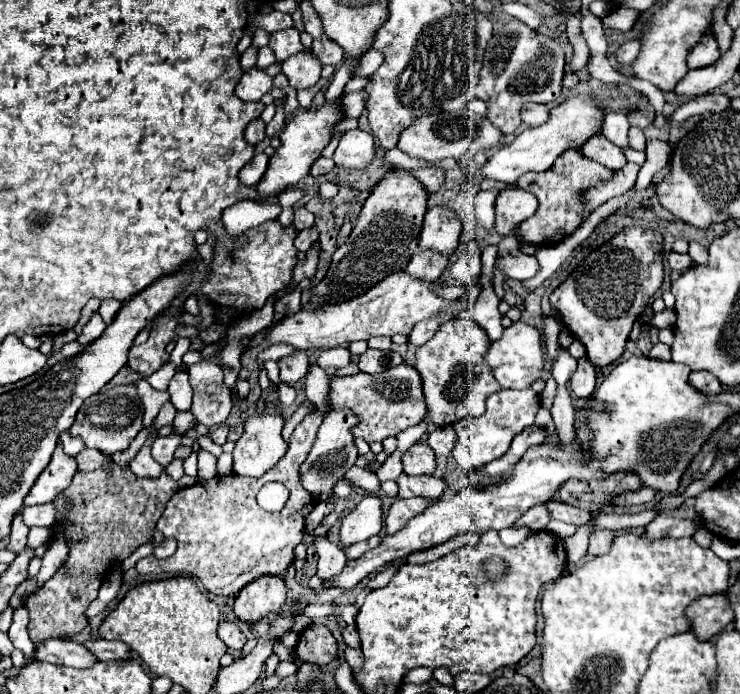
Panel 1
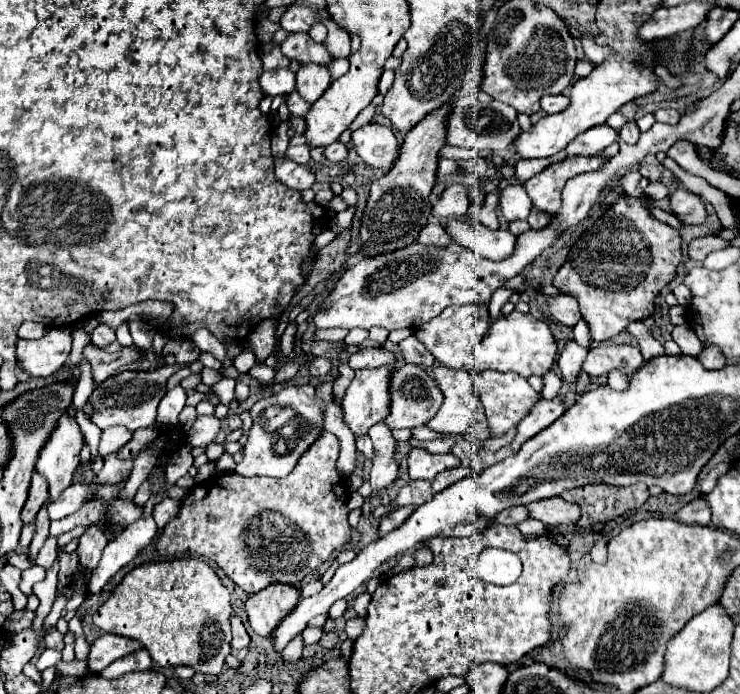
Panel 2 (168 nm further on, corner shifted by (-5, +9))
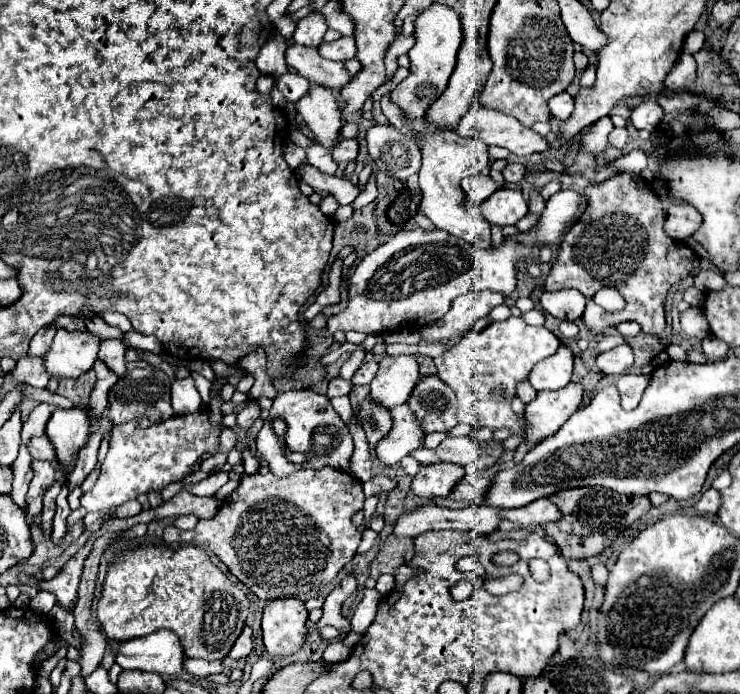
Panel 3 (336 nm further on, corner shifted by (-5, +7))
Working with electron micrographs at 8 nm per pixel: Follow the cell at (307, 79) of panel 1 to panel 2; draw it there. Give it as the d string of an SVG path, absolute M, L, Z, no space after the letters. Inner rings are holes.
M299 63L297 69L297 93L307 101L317 101L325 89L331 85L331 75L325 65L319 63Z

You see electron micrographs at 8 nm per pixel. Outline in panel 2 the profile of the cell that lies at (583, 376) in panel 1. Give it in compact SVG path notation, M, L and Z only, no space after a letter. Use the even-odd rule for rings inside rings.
M599 345L589 349L589 355L583 363L587 375L607 375L611 369L635 371L645 363L641 351L633 345Z

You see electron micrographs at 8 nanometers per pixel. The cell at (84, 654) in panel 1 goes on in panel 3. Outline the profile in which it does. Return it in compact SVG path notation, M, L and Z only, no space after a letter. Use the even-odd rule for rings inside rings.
M157 631L141 639L125 641L115 659L123 669L139 669L161 675L177 675L183 669L185 653L175 633Z

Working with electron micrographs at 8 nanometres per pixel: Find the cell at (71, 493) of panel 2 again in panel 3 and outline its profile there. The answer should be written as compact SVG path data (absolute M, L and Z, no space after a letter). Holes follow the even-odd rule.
M199 409L197 413L175 415L163 423L151 427L139 427L137 421L123 425L113 425L109 439L109 453L101 467L95 487L81 497L81 505L87 511L117 509L125 501L137 499L149 491L161 491L169 483L183 481L193 473L195 465L201 465L205 453L213 455L219 451L219 435L223 425L213 425L209 421L209 409Z

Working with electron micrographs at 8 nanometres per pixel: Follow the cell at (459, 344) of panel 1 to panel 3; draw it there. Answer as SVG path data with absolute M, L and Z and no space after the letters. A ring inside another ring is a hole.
M473 291L467 295L461 295L453 301L451 309L435 323L421 329L421 337L427 343L437 343L443 339L449 339L451 345L463 337L475 319L485 317L493 307L501 305L505 301L503 293L493 291Z

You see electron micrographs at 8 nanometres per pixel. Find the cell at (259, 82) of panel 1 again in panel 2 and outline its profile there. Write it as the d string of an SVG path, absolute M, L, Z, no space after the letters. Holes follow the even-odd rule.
M273 69L265 71L259 79L265 95L289 95L295 89L295 73L291 69Z

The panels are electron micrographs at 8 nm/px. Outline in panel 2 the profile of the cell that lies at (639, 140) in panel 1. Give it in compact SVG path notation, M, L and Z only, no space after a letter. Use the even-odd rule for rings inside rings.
M627 121L621 127L621 131L619 131L619 139L625 141L627 145L635 145L639 141L639 135L641 135L641 131L639 131L639 127L637 127L635 121Z

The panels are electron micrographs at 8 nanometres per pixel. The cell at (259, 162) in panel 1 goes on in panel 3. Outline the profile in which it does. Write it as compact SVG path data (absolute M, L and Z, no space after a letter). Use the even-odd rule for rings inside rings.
M303 165L297 169L297 175L309 183L315 191L323 191L323 193L329 193L337 199L339 205L349 205L355 201L355 197L359 195L359 189L357 185L353 185L349 179L343 179L343 177L331 177L331 175L325 175L325 173L319 173L313 165Z

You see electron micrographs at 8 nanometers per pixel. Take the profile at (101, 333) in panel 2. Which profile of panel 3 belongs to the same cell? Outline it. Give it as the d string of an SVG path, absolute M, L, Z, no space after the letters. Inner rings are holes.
M105 339L99 347L99 359L105 361L105 365L117 375L123 377L127 373L125 367L125 345L117 339Z

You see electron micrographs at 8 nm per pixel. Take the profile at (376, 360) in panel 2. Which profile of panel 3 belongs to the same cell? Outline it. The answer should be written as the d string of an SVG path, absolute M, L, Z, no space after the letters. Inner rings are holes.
M377 361L363 363L363 365L355 371L355 375L353 375L351 383L353 383L353 385L369 385L369 383L373 381L375 373L377 373Z

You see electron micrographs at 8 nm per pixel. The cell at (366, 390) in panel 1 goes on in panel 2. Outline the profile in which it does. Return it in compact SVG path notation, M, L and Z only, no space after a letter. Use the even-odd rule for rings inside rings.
M401 363L399 367L395 367L391 371L389 381L391 381L389 383L391 405L389 405L389 415L383 419L383 423L391 429L405 429L405 427L425 425L437 413L437 409L443 403L443 393L435 385L435 381L429 377L429 373L419 365Z

